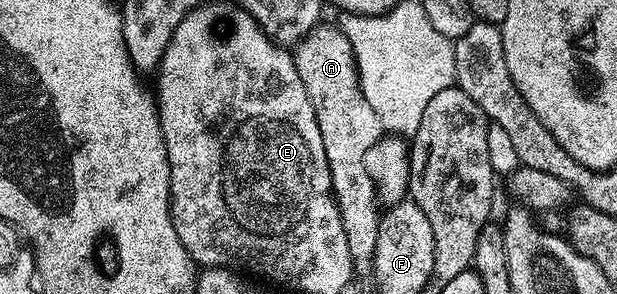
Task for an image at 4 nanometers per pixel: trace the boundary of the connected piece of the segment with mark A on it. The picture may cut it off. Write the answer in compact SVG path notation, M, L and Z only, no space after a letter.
M320 23L309 29L296 41L292 58L298 67L298 79L302 79L302 87L306 87L306 95L314 107L314 119L318 119L318 131L322 131L322 147L326 151L332 176L332 191L336 205L340 209L340 218L342 227L346 231L352 264L357 270L371 270L380 220L377 206L374 204L375 190L372 188L372 180L366 175L364 160L366 151L370 151L370 147L374 147L374 143L382 136L380 116L374 111L374 107L370 107L370 103L366 103L366 95L362 95L360 72L356 69L356 56L350 47L350 39L346 39L346 35L335 24Z

